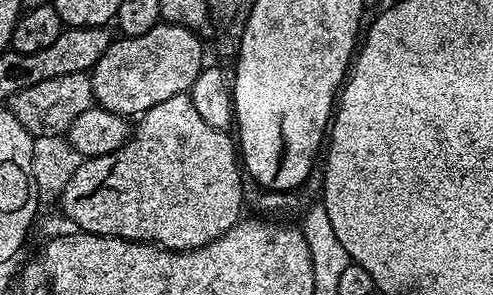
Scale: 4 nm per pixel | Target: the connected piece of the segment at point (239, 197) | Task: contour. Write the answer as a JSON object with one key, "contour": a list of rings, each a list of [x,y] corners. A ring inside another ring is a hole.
{"contour":[[[186,93],[171,97],[168,101],[159,101],[159,105],[147,109],[144,115],[136,120],[135,134],[119,149],[115,149],[115,153],[107,153],[103,157],[85,159],[81,162],[59,197],[61,197],[61,207],[65,210],[66,217],[74,223],[72,225],[74,228],[82,232],[113,235],[117,239],[130,239],[132,243],[155,243],[166,251],[194,251],[223,237],[223,233],[227,233],[242,218],[241,202],[244,201],[245,195],[241,192],[241,175],[243,179],[243,167],[239,162],[239,151],[234,140],[226,132],[211,129],[211,125],[207,125],[207,121],[199,117],[191,97]]]}

